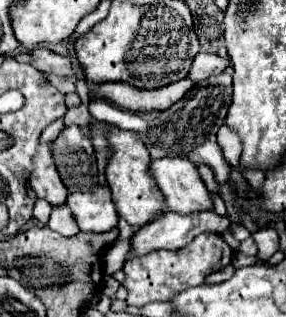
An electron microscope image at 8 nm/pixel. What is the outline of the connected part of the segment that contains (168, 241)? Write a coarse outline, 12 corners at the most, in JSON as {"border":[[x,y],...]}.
{"border":[[165,211],[133,235],[127,257],[187,247],[223,233],[227,215]]}

